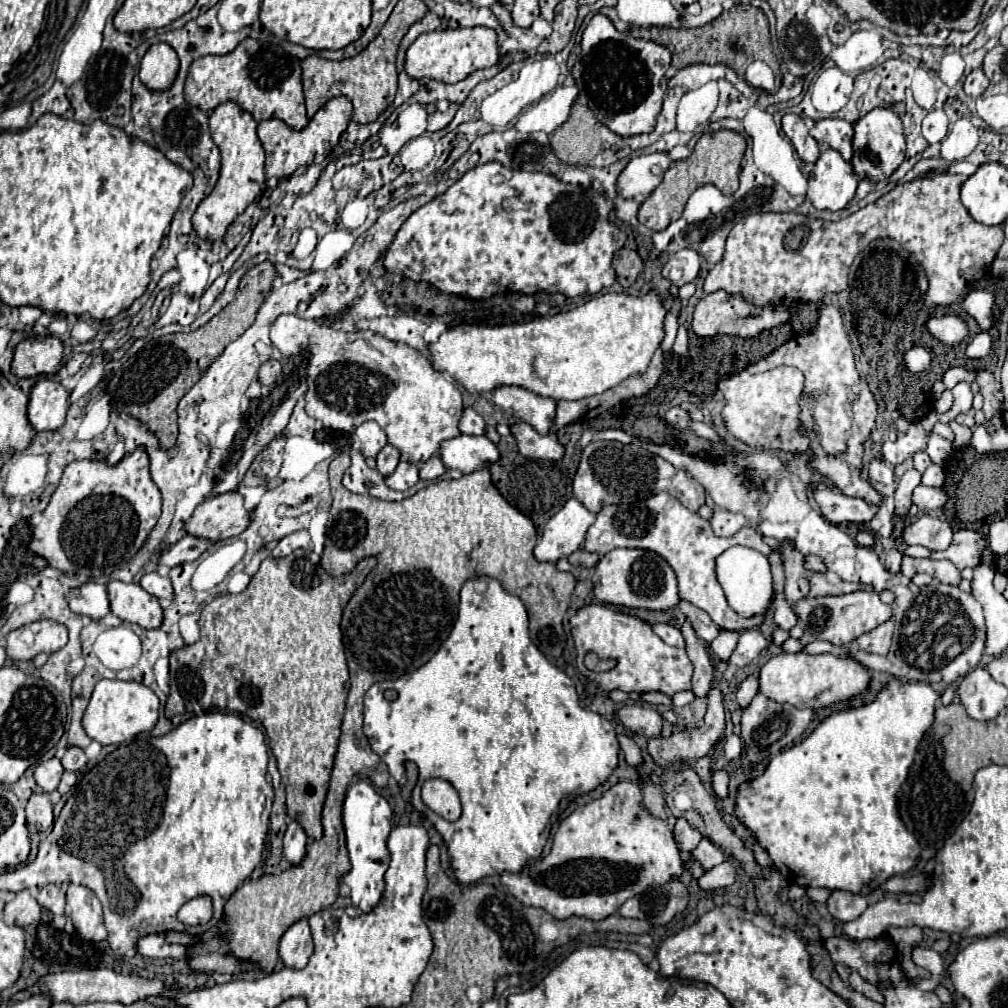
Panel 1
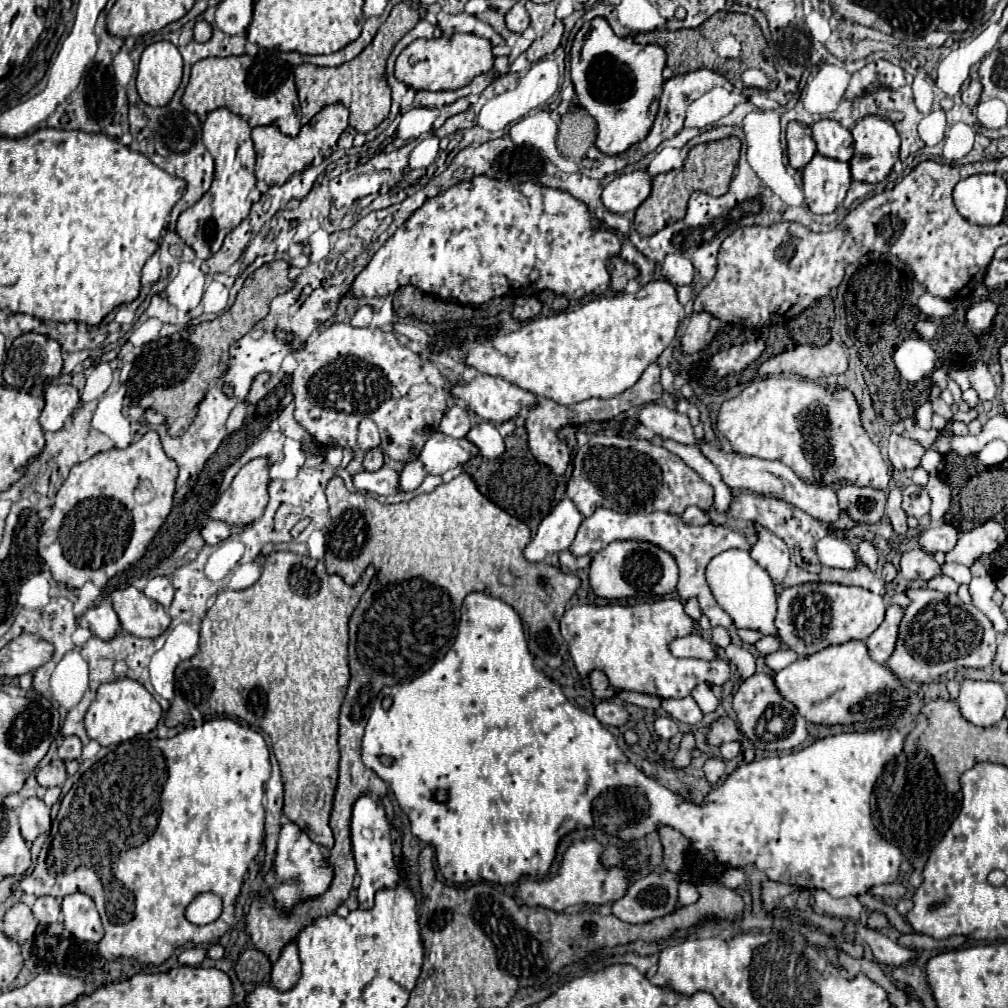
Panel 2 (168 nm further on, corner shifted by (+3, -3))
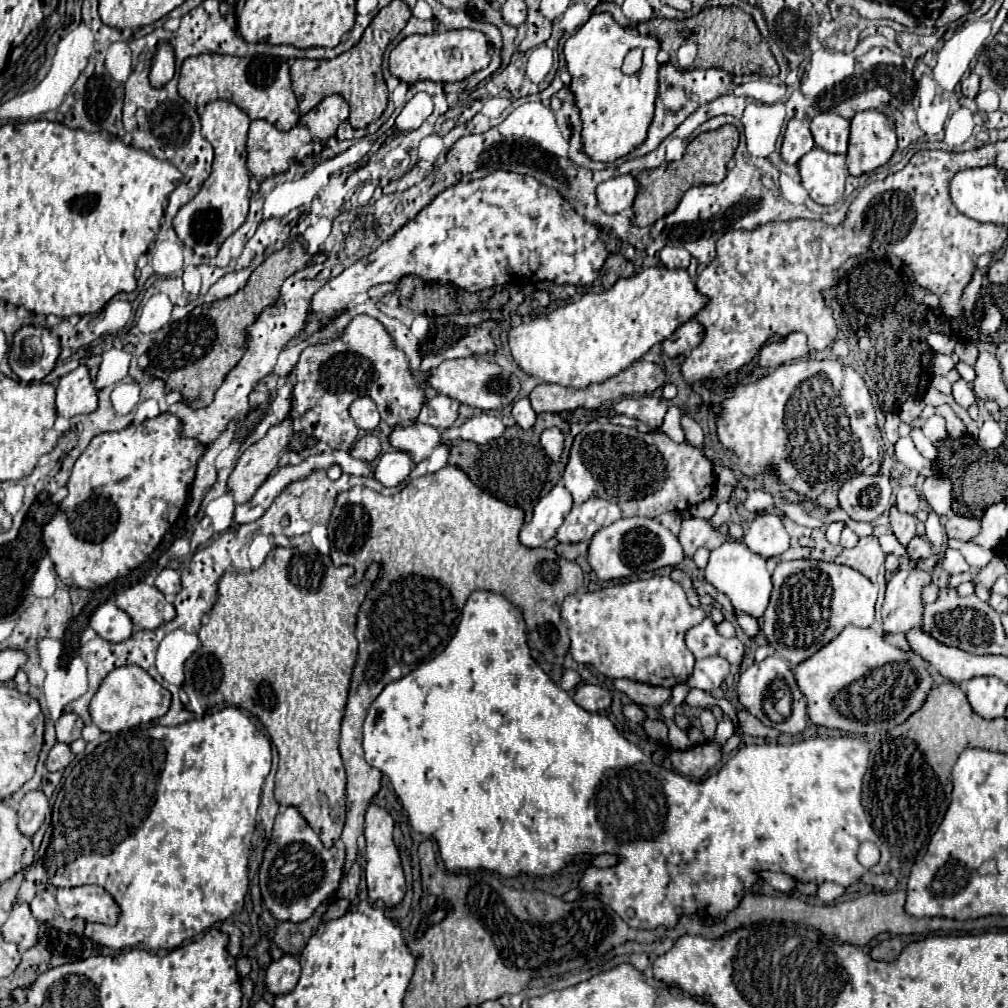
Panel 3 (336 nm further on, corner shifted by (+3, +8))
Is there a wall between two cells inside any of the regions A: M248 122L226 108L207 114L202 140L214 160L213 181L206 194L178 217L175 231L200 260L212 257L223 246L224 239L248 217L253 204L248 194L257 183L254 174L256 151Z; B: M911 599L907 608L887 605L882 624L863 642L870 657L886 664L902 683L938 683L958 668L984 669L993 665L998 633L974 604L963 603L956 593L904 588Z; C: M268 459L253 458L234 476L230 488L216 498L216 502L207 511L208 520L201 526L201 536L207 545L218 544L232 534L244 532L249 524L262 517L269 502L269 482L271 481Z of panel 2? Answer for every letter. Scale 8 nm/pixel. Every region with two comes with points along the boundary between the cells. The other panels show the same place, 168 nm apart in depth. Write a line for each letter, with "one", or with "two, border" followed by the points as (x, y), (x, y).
A: one
B: two, border (905, 609), (899, 621), (895, 648), (886, 663)
C: two, border (208, 520), (220, 520), (225, 523), (246, 526)

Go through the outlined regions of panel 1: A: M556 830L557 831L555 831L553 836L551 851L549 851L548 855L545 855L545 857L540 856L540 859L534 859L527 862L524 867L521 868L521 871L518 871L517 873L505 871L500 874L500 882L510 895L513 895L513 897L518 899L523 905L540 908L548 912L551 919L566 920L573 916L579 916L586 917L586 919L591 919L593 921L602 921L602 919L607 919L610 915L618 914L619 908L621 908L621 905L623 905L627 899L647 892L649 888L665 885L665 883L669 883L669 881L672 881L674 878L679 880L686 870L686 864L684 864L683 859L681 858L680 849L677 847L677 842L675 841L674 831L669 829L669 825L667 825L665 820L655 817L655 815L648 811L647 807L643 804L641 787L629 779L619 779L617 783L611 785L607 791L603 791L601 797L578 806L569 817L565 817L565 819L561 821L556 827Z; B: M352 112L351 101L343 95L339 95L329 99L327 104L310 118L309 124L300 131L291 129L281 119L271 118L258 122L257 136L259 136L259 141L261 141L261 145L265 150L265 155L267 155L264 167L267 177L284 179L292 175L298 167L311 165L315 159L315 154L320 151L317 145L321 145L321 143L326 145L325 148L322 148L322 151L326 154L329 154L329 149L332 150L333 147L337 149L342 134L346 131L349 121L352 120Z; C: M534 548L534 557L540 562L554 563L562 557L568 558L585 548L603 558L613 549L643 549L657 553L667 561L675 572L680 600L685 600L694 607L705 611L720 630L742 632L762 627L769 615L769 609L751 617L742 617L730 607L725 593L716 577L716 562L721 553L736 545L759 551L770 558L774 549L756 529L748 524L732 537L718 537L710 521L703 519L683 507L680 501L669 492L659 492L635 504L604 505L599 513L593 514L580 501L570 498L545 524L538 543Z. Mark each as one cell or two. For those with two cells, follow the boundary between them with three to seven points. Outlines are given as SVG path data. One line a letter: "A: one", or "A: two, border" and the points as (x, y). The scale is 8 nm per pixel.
A: one
B: one
C: two, border (596, 514), (594, 521), (586, 531), (582, 547)

